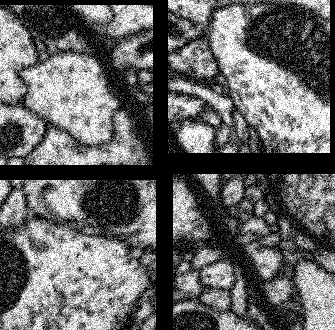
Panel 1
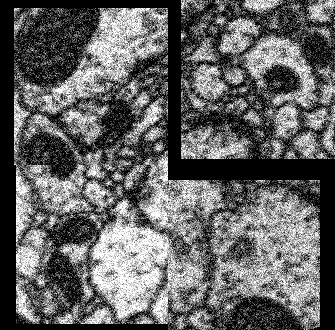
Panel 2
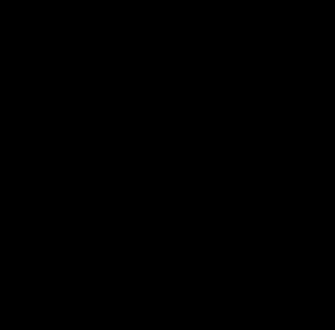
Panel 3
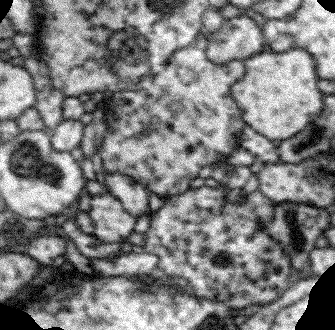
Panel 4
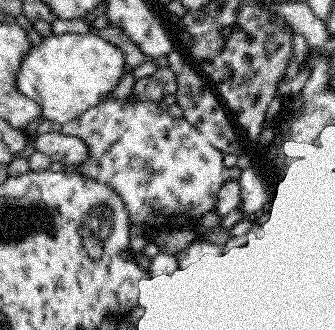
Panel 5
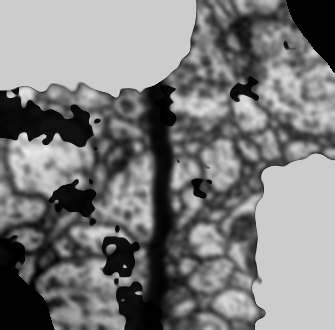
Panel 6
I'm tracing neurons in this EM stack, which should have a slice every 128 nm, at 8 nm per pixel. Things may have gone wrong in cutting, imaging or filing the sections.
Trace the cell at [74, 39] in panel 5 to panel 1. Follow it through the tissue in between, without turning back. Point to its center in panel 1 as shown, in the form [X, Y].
[73, 91]

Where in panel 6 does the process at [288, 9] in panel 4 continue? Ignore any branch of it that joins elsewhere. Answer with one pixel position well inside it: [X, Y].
[29, 238]

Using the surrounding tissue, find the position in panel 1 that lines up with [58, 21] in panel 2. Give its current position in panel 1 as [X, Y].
[323, 58]

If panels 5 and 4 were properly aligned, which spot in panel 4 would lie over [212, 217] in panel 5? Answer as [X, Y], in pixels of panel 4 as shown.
[103, 155]

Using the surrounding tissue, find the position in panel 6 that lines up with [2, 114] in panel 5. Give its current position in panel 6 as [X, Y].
[9, 220]

